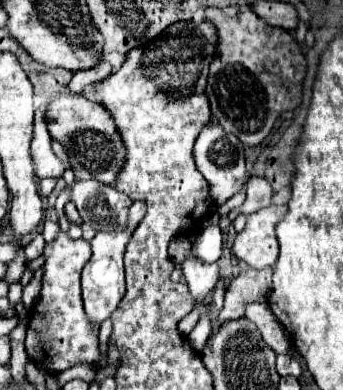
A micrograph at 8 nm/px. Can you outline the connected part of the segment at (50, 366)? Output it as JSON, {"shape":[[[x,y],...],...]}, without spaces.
{"shape":[[[65,233],[53,243],[45,245],[45,275],[43,275],[43,297],[31,311],[31,321],[25,339],[25,351],[31,361],[41,363],[49,373],[61,373],[79,363],[95,365],[101,361],[99,351],[99,325],[91,325],[83,309],[79,273],[91,259],[91,245],[83,239],[71,239]]]}

